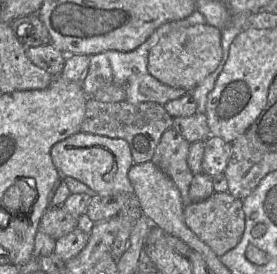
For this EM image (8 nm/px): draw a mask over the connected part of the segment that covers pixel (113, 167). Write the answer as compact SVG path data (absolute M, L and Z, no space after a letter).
M79 131L57 142L51 148L51 158L61 178L72 177L86 184L94 194L125 195L125 202L117 213L119 229L111 247L112 256L127 249L131 231L143 214L128 171L134 164L129 144L120 138Z

